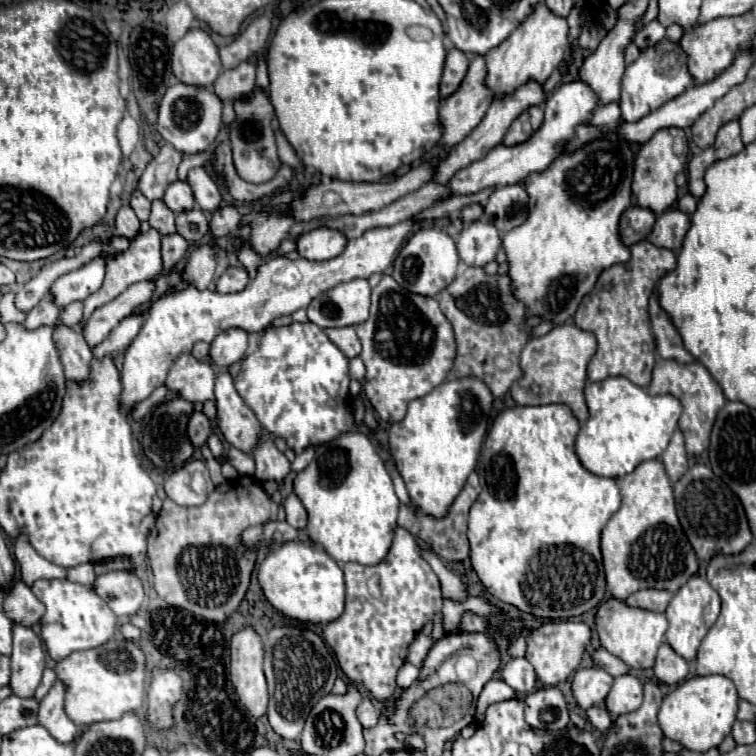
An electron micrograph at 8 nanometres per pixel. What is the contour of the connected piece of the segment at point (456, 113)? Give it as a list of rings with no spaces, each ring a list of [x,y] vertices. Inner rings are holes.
[[[473,56],[471,64],[469,64],[469,70],[467,70],[467,76],[463,78],[461,86],[449,98],[441,100],[439,126],[443,128],[443,134],[441,134],[441,140],[439,140],[437,146],[451,148],[451,146],[459,144],[481,122],[483,114],[487,112],[487,108],[493,102],[491,92],[487,90],[487,86],[483,86],[483,76],[485,76],[485,58],[483,56]]]

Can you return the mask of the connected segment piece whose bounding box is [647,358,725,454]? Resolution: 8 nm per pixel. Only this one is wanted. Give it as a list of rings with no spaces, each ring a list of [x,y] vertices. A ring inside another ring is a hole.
[[[659,358],[655,362],[653,378],[651,378],[647,392],[655,392],[655,396],[657,394],[671,394],[671,396],[679,398],[679,402],[683,404],[683,414],[679,418],[679,430],[685,436],[685,448],[689,454],[701,454],[709,446],[709,434],[711,434],[711,426],[715,422],[715,416],[725,404],[725,396],[723,396],[721,388],[707,374],[707,370],[699,362],[679,364],[675,360]]]

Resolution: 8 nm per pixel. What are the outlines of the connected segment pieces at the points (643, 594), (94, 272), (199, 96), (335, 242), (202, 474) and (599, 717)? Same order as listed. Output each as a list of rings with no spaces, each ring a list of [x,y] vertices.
[[[639,590],[639,594],[631,594],[631,598],[627,598],[625,604],[653,612],[665,612],[671,596],[673,594],[667,590]]]
[[[95,258],[83,268],[59,276],[51,284],[47,296],[55,302],[55,306],[63,310],[67,304],[75,300],[85,300],[89,294],[99,290],[103,276],[105,276],[105,262],[101,258]]]
[[[177,82],[165,92],[159,104],[157,130],[165,142],[175,146],[175,150],[179,150],[181,154],[199,154],[211,150],[219,128],[221,128],[221,100],[209,88],[199,90],[195,86],[183,86],[181,82]]]
[[[311,230],[311,234],[303,234],[297,240],[297,252],[305,260],[329,260],[335,254],[343,252],[347,238],[339,234],[339,230]]]
[[[191,460],[165,478],[167,496],[181,506],[201,506],[213,490],[209,470],[201,460]]]
[[[593,706],[591,710],[587,710],[587,718],[601,734],[607,734],[609,728],[613,726],[613,720],[611,720],[609,712],[605,708],[599,708],[599,706]]]

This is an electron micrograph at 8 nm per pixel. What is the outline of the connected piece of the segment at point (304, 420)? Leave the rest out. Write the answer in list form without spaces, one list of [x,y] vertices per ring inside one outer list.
[[[293,322],[289,326],[269,326],[263,330],[259,348],[243,358],[241,370],[235,378],[235,388],[243,402],[255,412],[265,430],[283,438],[287,448],[301,454],[309,446],[319,446],[335,440],[347,430],[355,428],[355,420],[349,408],[349,358],[327,338],[327,334],[311,322]]]

